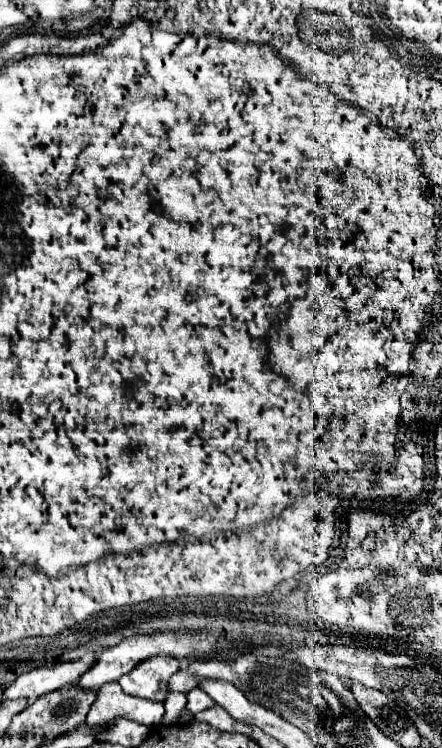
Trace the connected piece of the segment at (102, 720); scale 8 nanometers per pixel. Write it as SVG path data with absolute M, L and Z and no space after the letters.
M117 682L99 688L99 698L87 714L87 728L107 728L119 718L127 718L145 726L159 726L165 713L164 702L147 702L145 698L131 698L119 690Z

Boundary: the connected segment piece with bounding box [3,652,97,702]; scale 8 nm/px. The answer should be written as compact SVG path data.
M89 652L77 660L71 662L63 662L57 666L43 666L37 670L31 670L23 676L19 676L7 690L5 696L7 700L15 700L15 698L27 698L29 702L33 702L35 698L65 688L73 682L77 682L77 678L81 678L81 674L85 670L89 670L97 660L97 654Z

